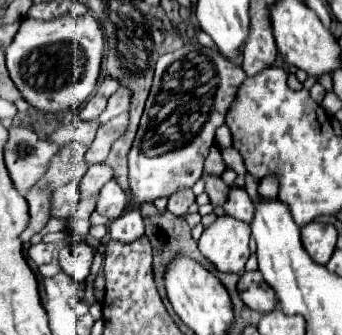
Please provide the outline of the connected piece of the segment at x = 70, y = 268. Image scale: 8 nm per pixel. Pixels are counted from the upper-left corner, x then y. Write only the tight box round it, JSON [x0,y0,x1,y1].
[59,242,93,282]

